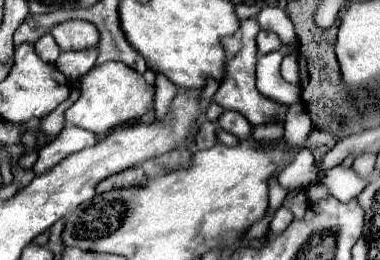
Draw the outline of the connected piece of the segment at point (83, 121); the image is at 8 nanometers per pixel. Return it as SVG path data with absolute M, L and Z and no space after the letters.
M103 63L99 67L93 67L87 75L83 75L77 85L81 87L81 97L75 105L71 105L65 111L65 121L67 125L75 125L81 129L87 129L95 135L107 135L111 129L123 125L123 123L133 123L139 121L145 113L153 111L155 103L155 87L145 83L143 75L133 71L131 67L123 63Z

